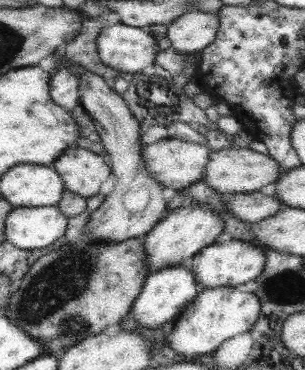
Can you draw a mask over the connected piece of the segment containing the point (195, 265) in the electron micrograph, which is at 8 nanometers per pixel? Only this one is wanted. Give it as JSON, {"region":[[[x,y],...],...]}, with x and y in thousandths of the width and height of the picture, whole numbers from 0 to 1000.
{"region":[[[757,643],[731,657],[705,657],[675,665],[649,678],[630,697],[620,730],[633,735],[636,754],[646,757],[652,784],[675,778],[787,770],[856,741],[859,722],[869,719],[869,673],[843,659],[820,659],[800,649]]]}

